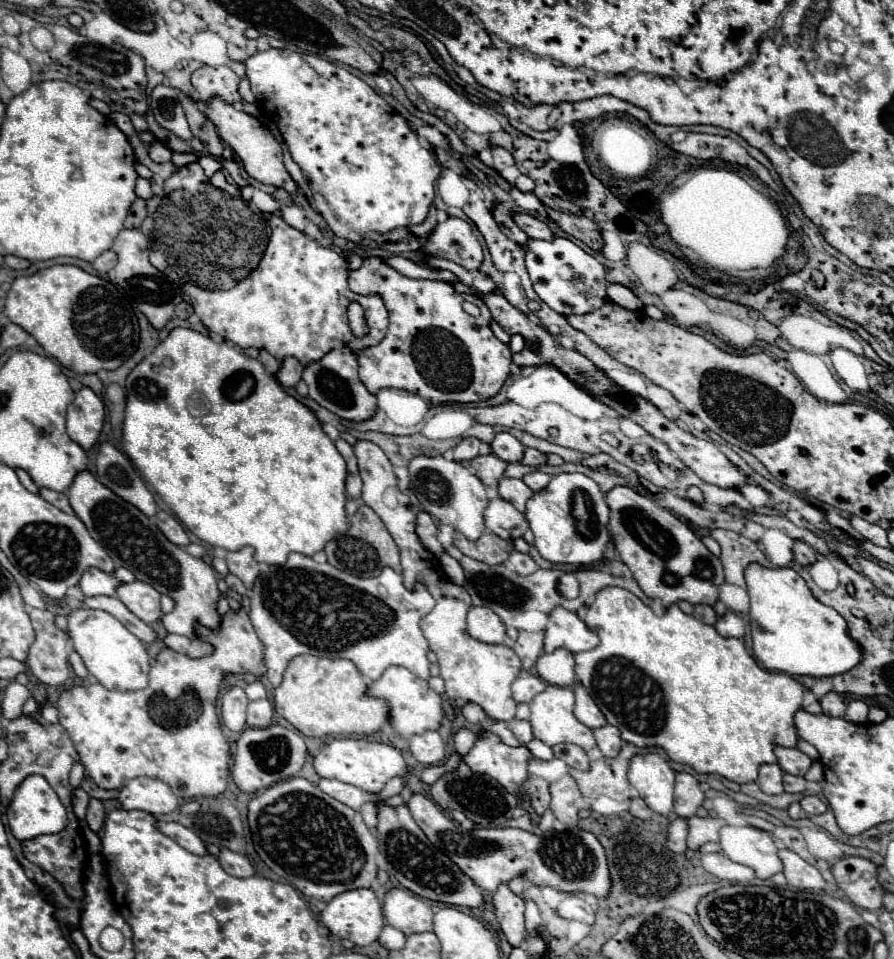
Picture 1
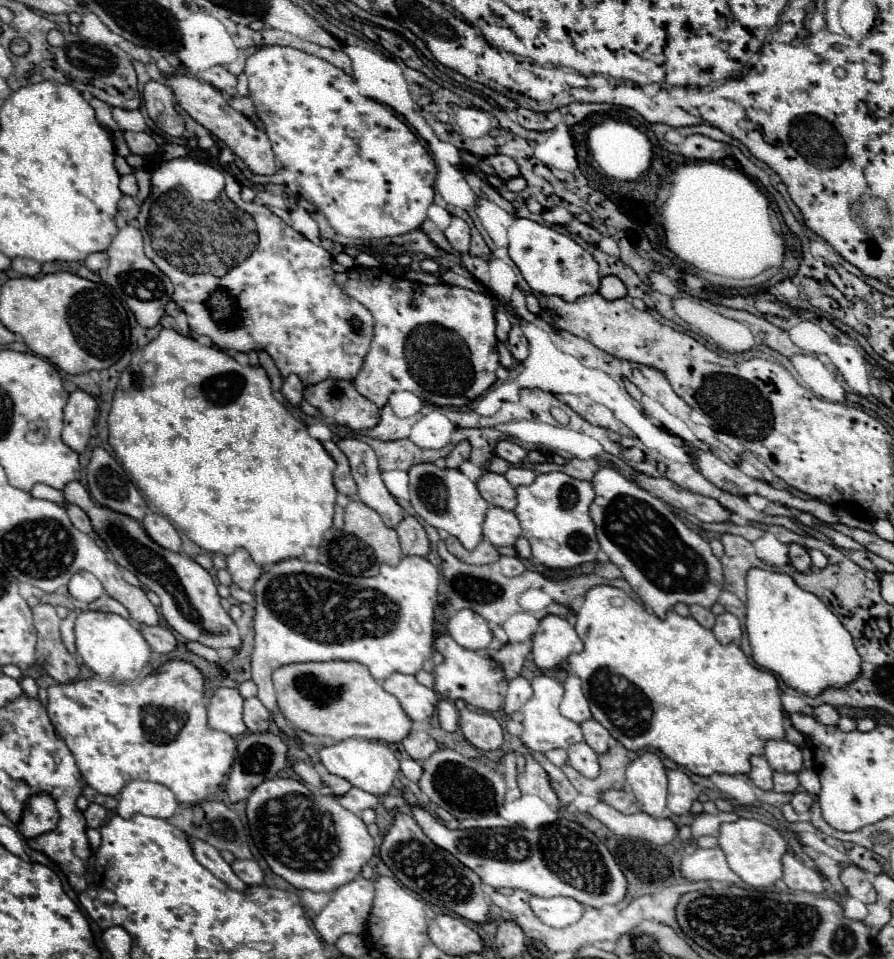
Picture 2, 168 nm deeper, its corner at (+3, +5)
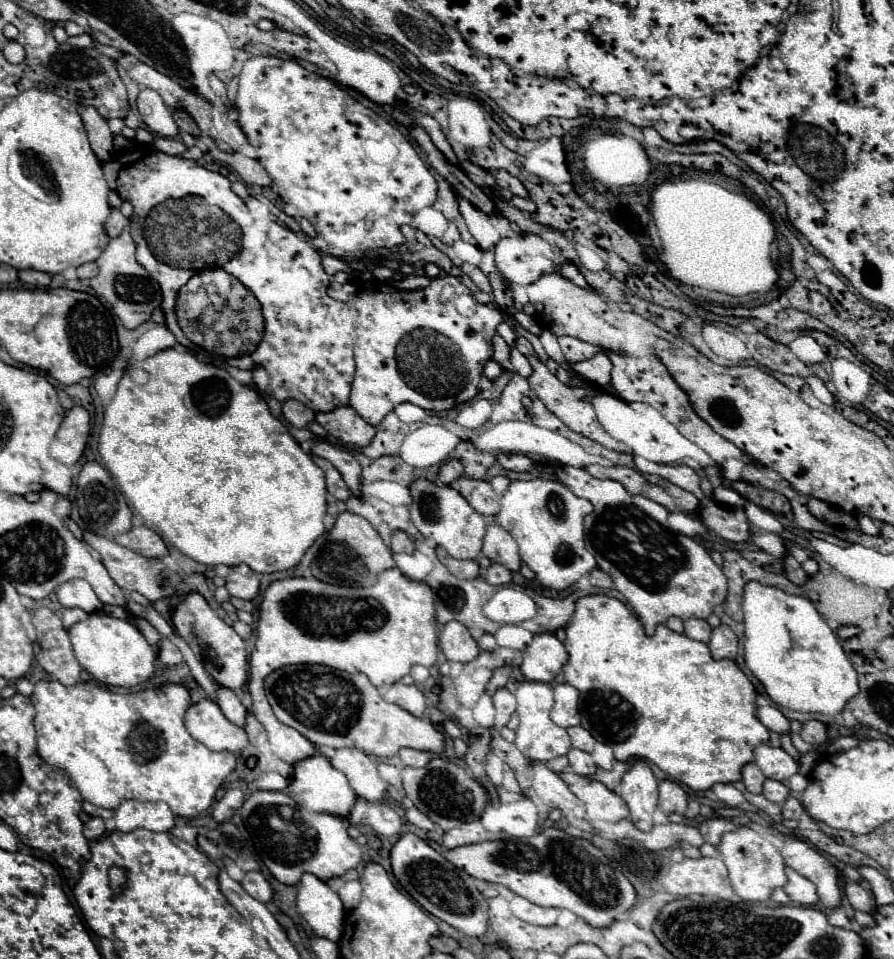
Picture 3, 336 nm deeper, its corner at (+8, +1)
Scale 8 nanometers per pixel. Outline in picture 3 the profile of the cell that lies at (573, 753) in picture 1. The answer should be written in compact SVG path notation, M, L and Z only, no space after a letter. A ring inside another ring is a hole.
M570 748L568 750L568 760L570 760L570 770L572 772L576 772L576 774L580 774L580 776L594 776L596 774L596 764L594 764L594 760L592 760L592 756L588 754L588 752L582 752L582 750L578 750L578 748Z

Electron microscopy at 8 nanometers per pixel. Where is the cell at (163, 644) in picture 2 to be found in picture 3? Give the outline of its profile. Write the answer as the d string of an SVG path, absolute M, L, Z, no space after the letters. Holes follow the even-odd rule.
M162 638L160 644L158 644L158 660L166 666L176 666L182 662L182 654L180 650L174 646L172 640L168 638Z

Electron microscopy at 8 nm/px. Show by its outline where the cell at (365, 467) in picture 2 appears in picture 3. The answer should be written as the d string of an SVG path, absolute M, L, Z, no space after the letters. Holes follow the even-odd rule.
M316 442L312 452L326 458L326 460L330 460L338 468L338 472L342 474L342 478L344 478L346 486L352 490L352 494L360 496L360 488L362 488L360 472L362 472L362 468L360 468L358 460L348 450L336 448L336 446L328 444L328 442Z

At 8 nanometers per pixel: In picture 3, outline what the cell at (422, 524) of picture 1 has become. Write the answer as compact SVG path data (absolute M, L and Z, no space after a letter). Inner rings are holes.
M396 530L394 534L392 534L392 540L390 540L390 548L392 548L392 552L408 552L408 554L412 554L414 550L416 550L416 544L414 544L414 540L404 532L404 530Z

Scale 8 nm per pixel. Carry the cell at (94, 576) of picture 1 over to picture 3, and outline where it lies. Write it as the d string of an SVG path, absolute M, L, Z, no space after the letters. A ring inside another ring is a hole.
M74 578L74 580L60 584L56 588L56 594L58 594L58 600L62 602L62 606L66 606L66 608L78 606L84 612L96 612L98 608L102 608L100 598L96 596L92 586L84 578Z

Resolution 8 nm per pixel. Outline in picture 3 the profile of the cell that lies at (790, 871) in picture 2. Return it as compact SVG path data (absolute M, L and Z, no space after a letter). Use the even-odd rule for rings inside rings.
M786 868L786 876L788 876L788 884L784 886L784 892L790 896L792 902L798 902L798 904L814 904L818 900L816 886L808 878L800 876L792 868Z

